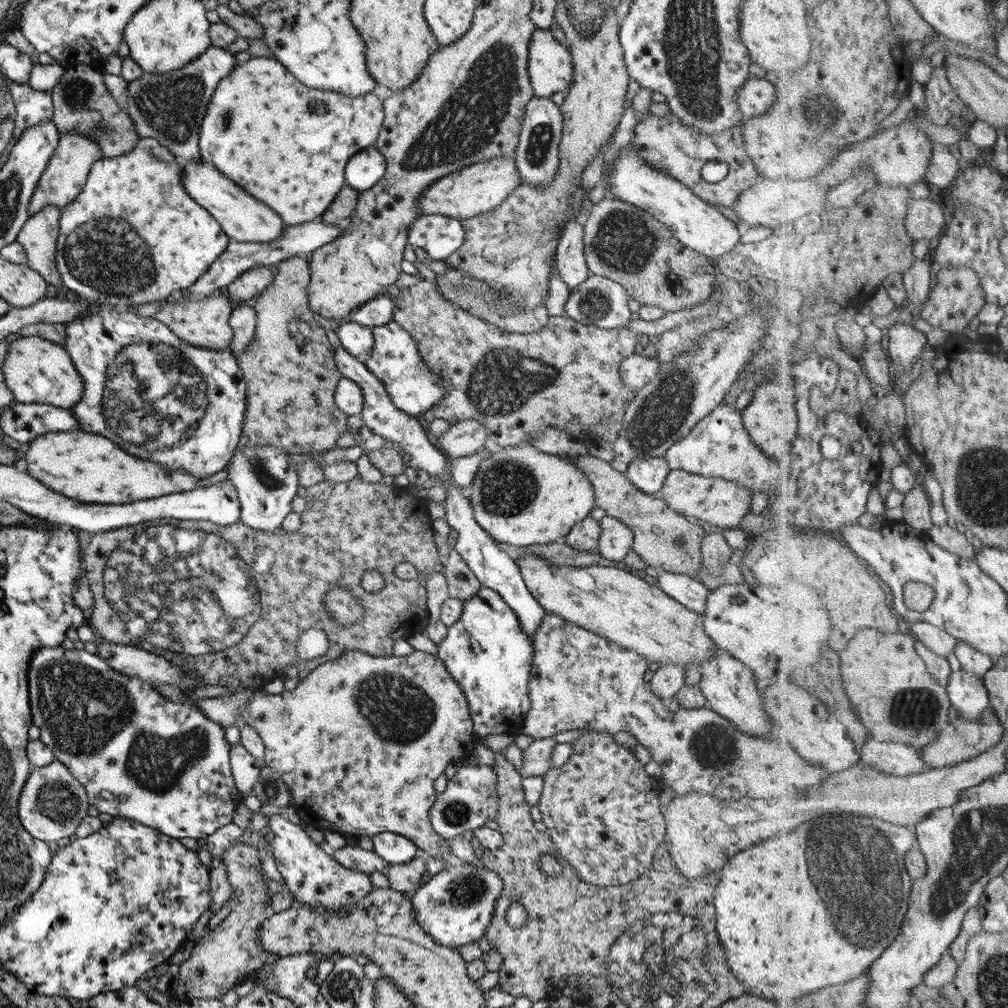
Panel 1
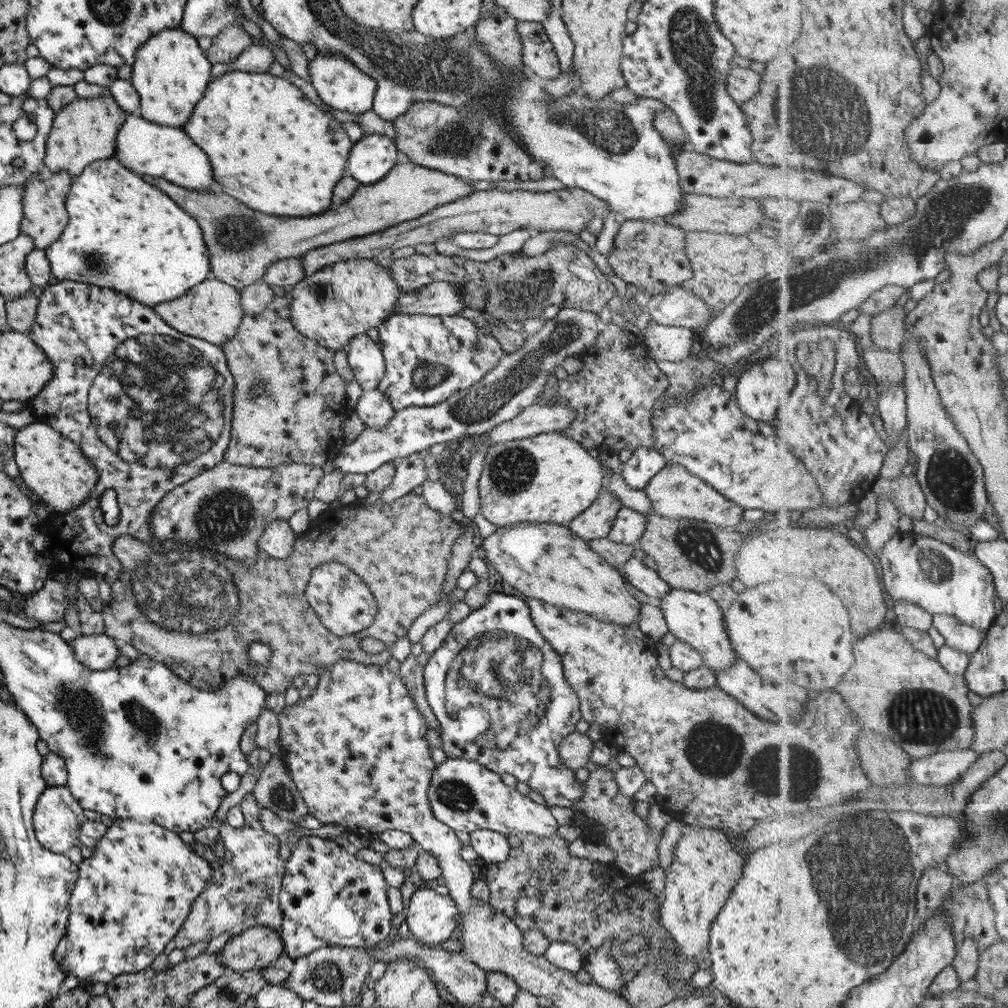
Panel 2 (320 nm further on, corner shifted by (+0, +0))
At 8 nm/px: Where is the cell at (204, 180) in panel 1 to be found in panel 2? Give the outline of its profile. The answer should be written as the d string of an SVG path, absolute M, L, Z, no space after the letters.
M137 113L126 115L124 124L116 136L111 158L115 158L123 168L137 175L153 175L192 191L209 192L219 188L217 184L213 184L207 156L181 128L152 124Z

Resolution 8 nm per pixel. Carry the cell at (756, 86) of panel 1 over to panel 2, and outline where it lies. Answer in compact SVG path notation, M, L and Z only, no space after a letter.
M729 66L726 76L727 94L737 103L752 99L759 90L760 68L745 66Z

